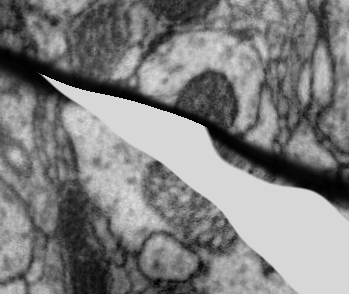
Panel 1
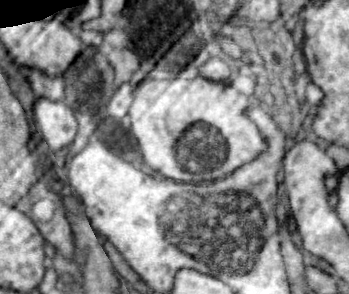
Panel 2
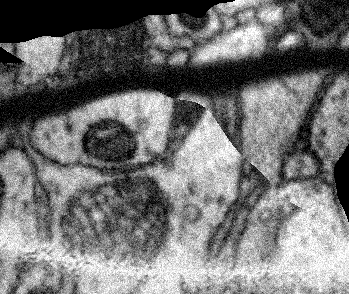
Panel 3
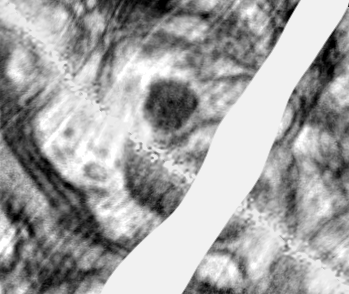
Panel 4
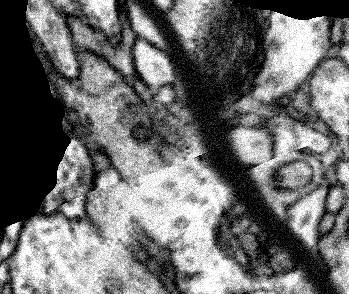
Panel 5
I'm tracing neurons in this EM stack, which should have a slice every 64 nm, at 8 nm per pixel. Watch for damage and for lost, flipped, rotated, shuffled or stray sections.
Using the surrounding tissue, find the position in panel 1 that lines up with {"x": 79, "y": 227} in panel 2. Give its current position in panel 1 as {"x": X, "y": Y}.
{"x": 72, "y": 219}

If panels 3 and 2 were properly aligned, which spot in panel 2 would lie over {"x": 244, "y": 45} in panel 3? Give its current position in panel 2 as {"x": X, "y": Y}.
{"x": 25, "y": 39}

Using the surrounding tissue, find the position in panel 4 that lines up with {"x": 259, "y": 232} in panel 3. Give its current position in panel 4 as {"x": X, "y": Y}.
{"x": 24, "y": 196}

